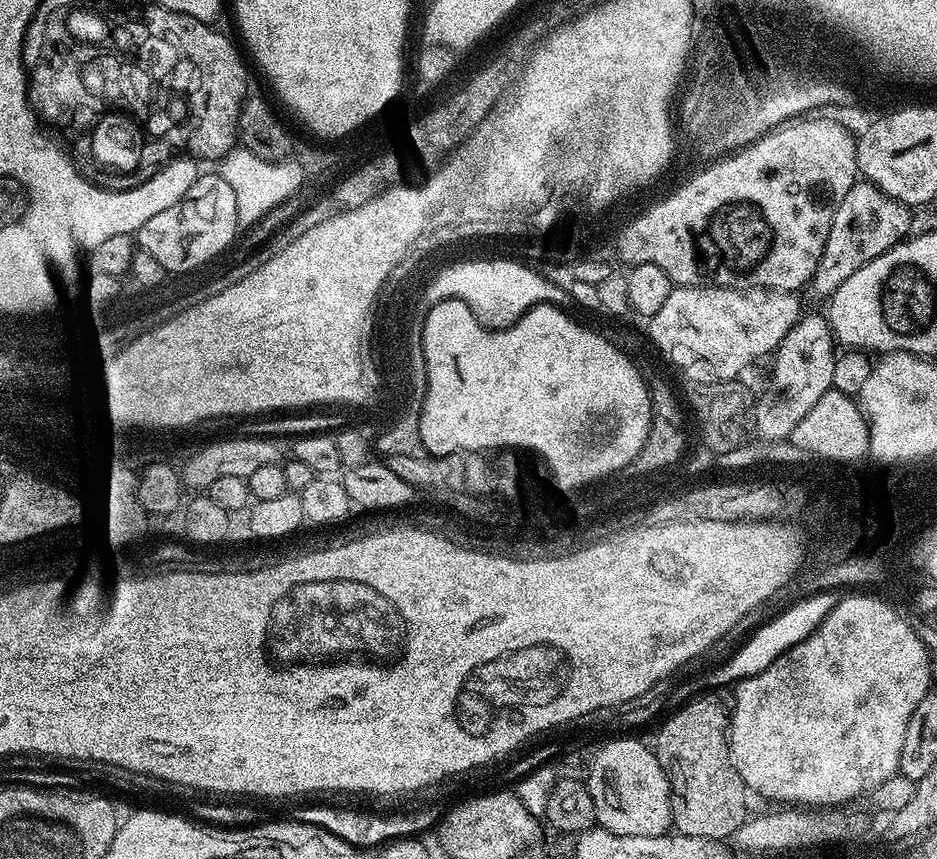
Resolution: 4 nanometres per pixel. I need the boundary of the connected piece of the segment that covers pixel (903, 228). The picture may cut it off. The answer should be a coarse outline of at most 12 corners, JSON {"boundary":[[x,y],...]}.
{"boundary":[[857,182],[834,210],[813,294],[911,233],[911,207]]}

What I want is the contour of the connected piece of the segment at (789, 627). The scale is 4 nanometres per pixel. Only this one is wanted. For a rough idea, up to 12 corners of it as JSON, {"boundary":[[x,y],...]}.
{"boundary":[[839,589],[801,598],[762,625],[693,693],[764,672],[804,641],[843,599]]}

